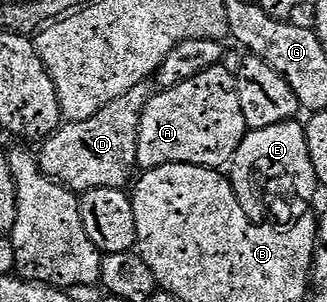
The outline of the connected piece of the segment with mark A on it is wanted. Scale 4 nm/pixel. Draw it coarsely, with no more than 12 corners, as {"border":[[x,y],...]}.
{"border":[[218,63],[154,92],[137,165],[228,166],[247,132]]}

